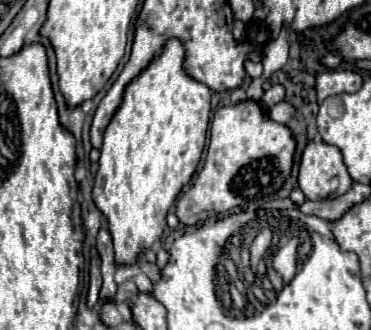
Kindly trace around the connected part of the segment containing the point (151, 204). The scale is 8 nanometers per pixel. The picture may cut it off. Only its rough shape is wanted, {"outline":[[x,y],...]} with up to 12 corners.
{"outline":[[185,44],[125,86],[93,200],[117,264],[161,238],[195,174],[209,86]]}

